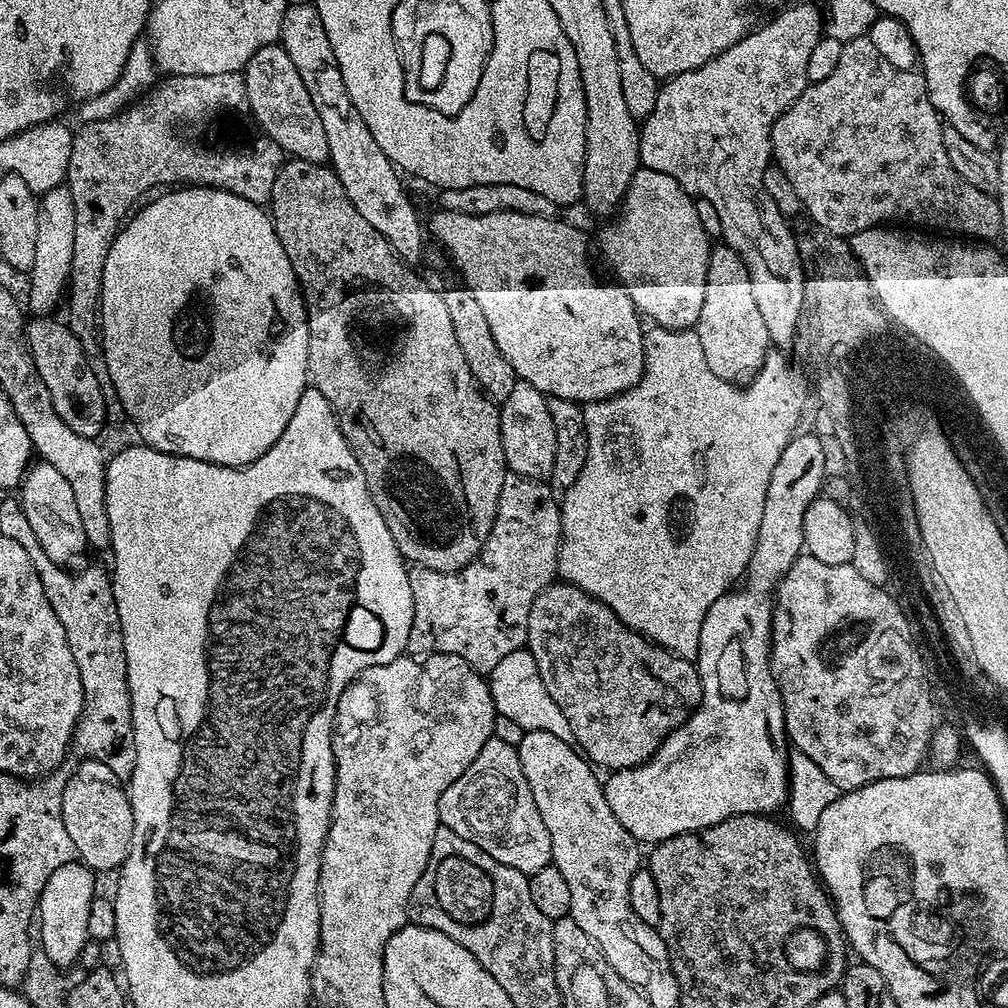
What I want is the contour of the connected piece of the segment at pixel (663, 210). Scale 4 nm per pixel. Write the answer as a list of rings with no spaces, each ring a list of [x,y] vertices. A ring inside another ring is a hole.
[[[641,166],[636,169],[614,219],[608,222],[613,224],[605,226],[604,237],[600,240],[600,252],[605,262],[616,271],[615,279],[630,294],[637,313],[644,318],[649,316],[655,327],[672,328],[675,332],[684,328],[695,329],[706,298],[710,243],[696,204],[697,201],[681,184],[674,182],[670,174]]]

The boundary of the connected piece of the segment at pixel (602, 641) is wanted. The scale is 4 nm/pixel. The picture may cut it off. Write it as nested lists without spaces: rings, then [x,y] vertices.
[[[553,582],[548,587],[543,588],[534,598],[534,602],[530,606],[528,643],[526,647],[530,654],[534,654],[534,662],[538,662],[538,674],[542,674],[542,683],[546,685],[546,691],[550,693],[550,698],[554,698],[554,702],[558,702],[558,710],[562,710],[562,714],[566,714],[566,722],[570,722],[572,740],[578,745],[579,751],[597,769],[637,768],[640,764],[644,764],[656,753],[658,748],[662,746],[664,739],[675,728],[687,722],[702,698],[700,672],[693,661],[679,659],[664,648],[659,648],[654,641],[646,639],[641,632],[635,632],[633,628],[626,627],[603,602],[595,600],[593,596],[583,592],[578,586],[567,582]]]

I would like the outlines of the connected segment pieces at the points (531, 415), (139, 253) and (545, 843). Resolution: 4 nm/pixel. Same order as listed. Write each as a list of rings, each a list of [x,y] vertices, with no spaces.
[[[517,379],[510,398],[506,398],[500,409],[500,433],[502,450],[508,472],[516,472],[531,480],[544,480],[551,477],[554,470],[554,422],[550,418],[548,397],[530,386],[525,380]]]
[[[187,186],[168,190],[149,199],[125,223],[112,240],[102,270],[98,332],[104,345],[110,382],[114,382],[118,398],[122,398],[122,406],[126,410],[131,427],[136,427],[136,432],[140,435],[137,437],[148,447],[166,454],[221,464],[227,468],[244,468],[253,464],[258,458],[262,458],[262,454],[266,454],[266,450],[270,450],[270,446],[274,446],[274,442],[278,442],[278,438],[282,438],[282,430],[286,430],[290,418],[294,418],[294,410],[298,410],[298,402],[304,389],[310,384],[308,311],[304,309],[304,296],[300,293],[300,284],[290,266],[290,258],[286,258],[282,242],[278,242],[271,215],[261,205],[246,202],[246,198],[238,198],[238,194],[230,194],[226,190]]]
[[[499,738],[488,740],[478,753],[478,758],[474,758],[474,762],[466,766],[466,774],[446,786],[438,802],[438,810],[443,827],[454,830],[454,834],[466,838],[466,842],[474,842],[474,846],[486,850],[490,858],[523,872],[527,877],[552,863],[550,833],[546,830],[546,822],[542,822],[542,814],[538,814],[538,806],[534,806],[534,794],[530,794],[526,774],[522,774],[520,753],[513,741],[511,744],[510,741]]]

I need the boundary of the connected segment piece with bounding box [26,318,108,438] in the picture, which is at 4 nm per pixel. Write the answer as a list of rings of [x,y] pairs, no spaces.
[[[32,318],[27,321],[26,339],[32,361],[42,382],[46,382],[46,390],[50,394],[50,402],[54,402],[54,410],[58,410],[58,418],[62,418],[74,434],[99,437],[99,432],[105,431],[108,415],[98,378],[94,378],[94,370],[90,370],[90,362],[72,329],[67,323],[60,321],[59,324],[52,319]]]

